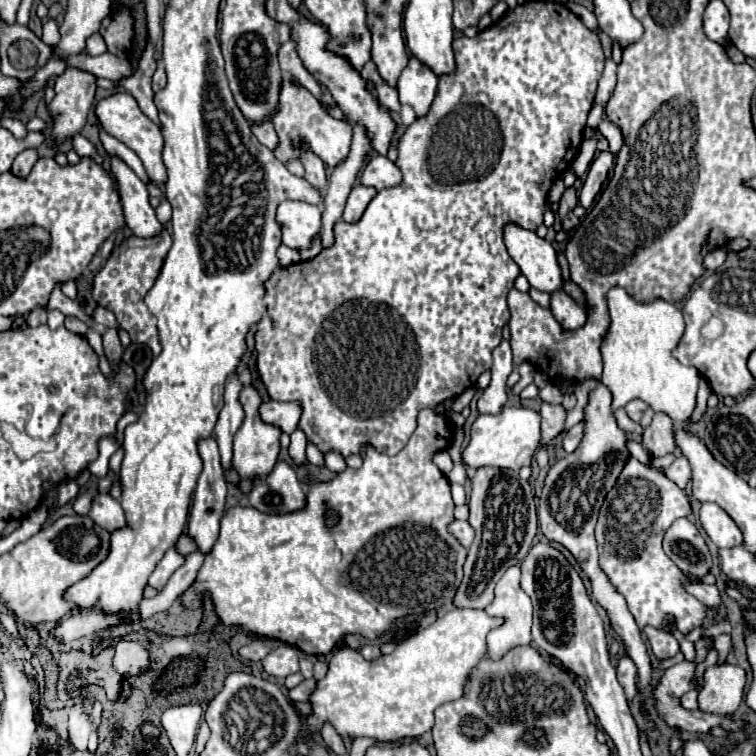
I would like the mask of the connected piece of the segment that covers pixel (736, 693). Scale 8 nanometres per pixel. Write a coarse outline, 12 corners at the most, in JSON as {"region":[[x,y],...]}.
{"region":[[738,664],[706,668],[702,712],[732,716],[744,698]]}

